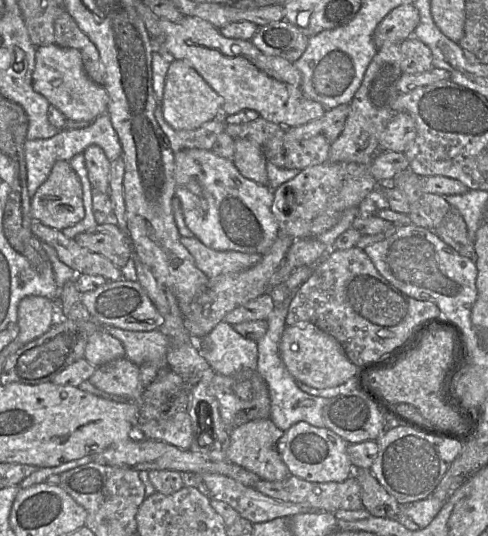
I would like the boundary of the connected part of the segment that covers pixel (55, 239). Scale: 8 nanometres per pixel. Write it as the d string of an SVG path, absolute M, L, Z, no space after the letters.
M32 218L31 232L41 242L52 246L59 259L77 274L99 275L107 281L118 281L123 278L121 269L110 260L80 246L73 238L67 238L62 231Z

